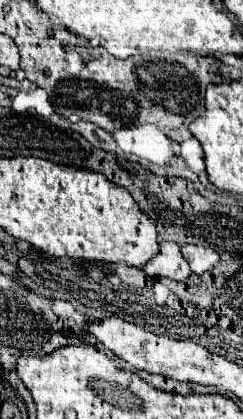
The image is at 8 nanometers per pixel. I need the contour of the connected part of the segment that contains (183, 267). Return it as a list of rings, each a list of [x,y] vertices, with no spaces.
[[[166,241],[166,243],[160,243],[160,253],[154,255],[144,265],[144,273],[150,277],[162,275],[176,281],[184,281],[190,275],[190,267],[186,265],[186,259],[182,257],[180,247],[172,241]]]

